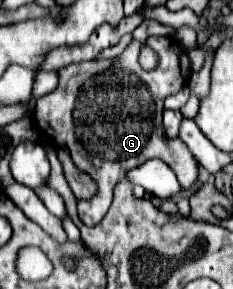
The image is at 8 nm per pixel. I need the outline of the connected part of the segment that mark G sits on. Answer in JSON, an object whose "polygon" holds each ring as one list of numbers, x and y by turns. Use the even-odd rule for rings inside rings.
{"polygon":[[149,36,145,44,151,46,153,52,159,56,157,68,153,68,153,70,143,70,141,68,141,64,139,64,141,42,133,40,127,46,127,60,111,60,111,64,107,64,105,72,97,72,97,76,93,76,93,78,99,78,99,80,65,80,64,76,70,76,69,78,71,78,71,75,83,73,82,68,79,68,78,64,75,63,59,69,59,84,57,88,51,94,39,98,37,104,35,104,33,120,35,120,37,130,43,136,47,136,51,142,55,142,57,146,69,148,71,158,77,164,77,168,81,172,87,172,99,184,99,190,97,190,97,194,91,200,77,204,79,218,87,226,99,224,99,220,107,214,107,208,111,204,111,190,115,188,115,184,119,180,123,180,125,174,131,168,143,164,145,160,151,160,151,158,163,160,177,174,177,180,179,180,183,190,193,188,193,184,197,180,197,162,195,162,193,154,189,152,189,148,181,140,167,138,165,132,163,132,163,124,161,124,163,100,169,94,179,92,185,86,185,82,187,82,187,76,181,74,181,64,179,64,181,62,179,60,181,58,181,48,179,48,179,44,173,38,159,38,159,36]]}

